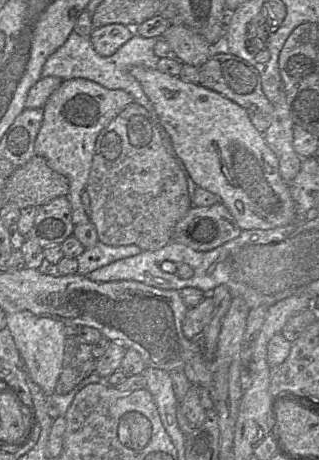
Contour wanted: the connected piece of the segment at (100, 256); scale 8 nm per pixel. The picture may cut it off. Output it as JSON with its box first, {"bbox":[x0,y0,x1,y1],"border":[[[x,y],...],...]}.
{"bbox":[77,241,142,276],"border":[[[98,241],[94,247],[85,249],[77,258],[77,274],[86,276],[92,271],[117,260],[140,254],[142,250],[136,245],[109,246]]]}

